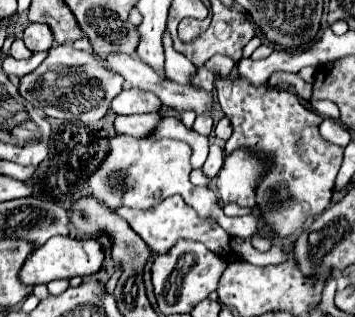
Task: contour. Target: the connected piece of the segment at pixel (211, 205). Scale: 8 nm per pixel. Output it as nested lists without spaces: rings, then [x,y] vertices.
[[[111,138],[109,152],[105,154],[103,162],[91,174],[87,174],[85,182],[91,188],[91,194],[99,202],[103,202],[109,210],[117,210],[117,208],[147,210],[171,194],[181,194],[183,200],[189,206],[193,206],[201,218],[211,218],[219,222],[219,226],[231,236],[251,238],[259,228],[259,216],[255,214],[239,216],[239,218],[225,216],[211,188],[199,188],[191,184],[189,158],[191,158],[189,146],[179,140],[149,142],[149,140],[137,140],[137,138],[127,138],[127,140]]]

